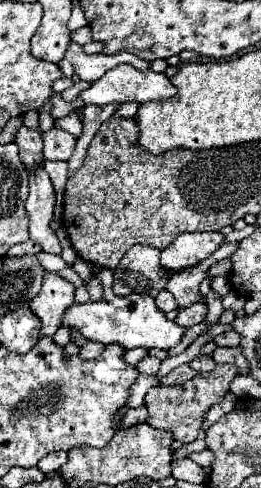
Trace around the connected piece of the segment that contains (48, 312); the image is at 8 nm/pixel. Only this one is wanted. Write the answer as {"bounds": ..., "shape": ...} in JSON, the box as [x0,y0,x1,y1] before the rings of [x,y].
{"bounds":[31,272,75,336],"shape":[[[45,272],[41,292],[31,300],[31,310],[43,322],[41,336],[53,336],[61,324],[63,312],[73,304],[75,286],[57,272]]]}

